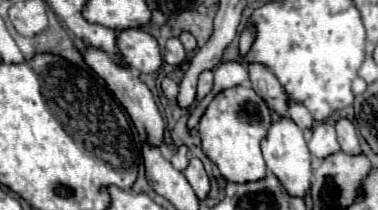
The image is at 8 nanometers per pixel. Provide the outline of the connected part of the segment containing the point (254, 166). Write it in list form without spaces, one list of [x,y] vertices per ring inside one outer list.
[[[251,87],[223,89],[213,97],[199,121],[199,133],[205,155],[219,167],[221,175],[231,183],[259,181],[265,177],[265,161],[261,157],[259,141],[267,133],[271,113],[265,101]]]

